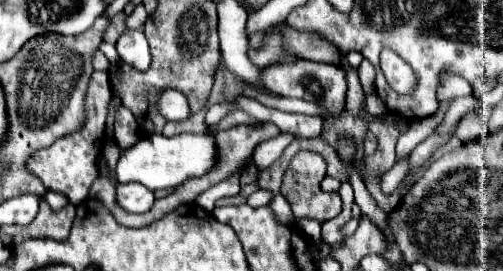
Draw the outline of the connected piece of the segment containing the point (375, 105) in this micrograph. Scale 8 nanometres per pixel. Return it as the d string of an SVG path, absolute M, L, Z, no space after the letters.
M365 94L365 114L367 116L383 116L387 114L387 108L377 94Z

